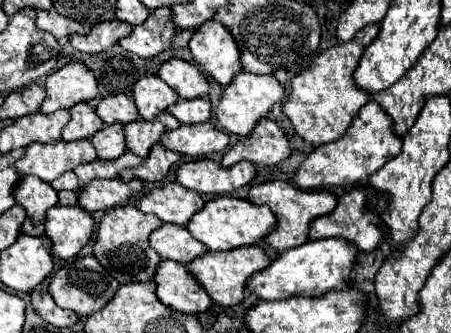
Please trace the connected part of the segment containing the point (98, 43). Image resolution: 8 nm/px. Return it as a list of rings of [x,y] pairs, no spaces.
[[[110,20],[110,22],[102,22],[98,26],[94,26],[86,36],[80,34],[70,34],[70,44],[78,50],[78,52],[104,52],[108,48],[112,48],[114,44],[118,44],[120,38],[126,38],[132,32],[132,26],[120,20]]]

